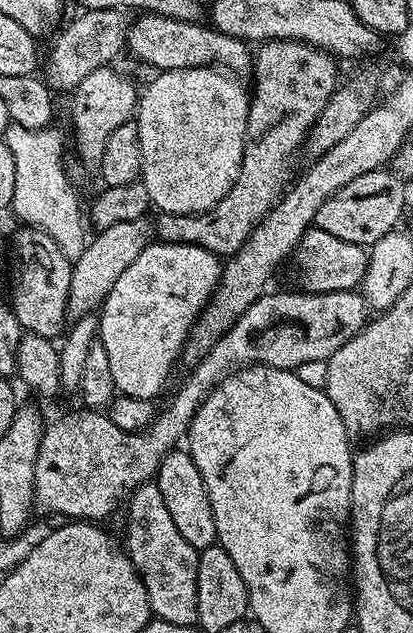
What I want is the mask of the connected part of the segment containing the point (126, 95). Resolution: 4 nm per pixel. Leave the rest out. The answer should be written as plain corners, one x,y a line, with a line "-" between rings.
105,66
94,70
70,92
72,136
76,139
76,152
92,166
99,166
102,162
102,149
105,148
111,132
118,130
122,122
133,119
138,107
138,88
112,68
114,67

